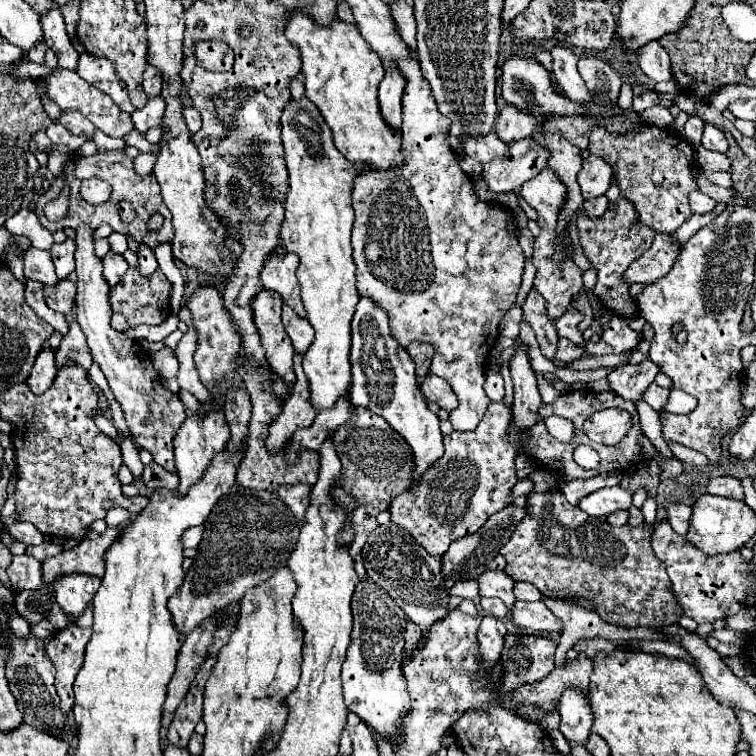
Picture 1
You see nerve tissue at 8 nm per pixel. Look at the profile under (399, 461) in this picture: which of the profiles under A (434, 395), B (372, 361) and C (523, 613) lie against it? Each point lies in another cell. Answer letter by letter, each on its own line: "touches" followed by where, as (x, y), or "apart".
A: apart
B: touches (394, 431)
C: apart

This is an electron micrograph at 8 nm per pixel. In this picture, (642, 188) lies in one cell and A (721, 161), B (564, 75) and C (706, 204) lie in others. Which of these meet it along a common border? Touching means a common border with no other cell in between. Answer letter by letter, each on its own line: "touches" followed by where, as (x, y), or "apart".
A: touches (693, 159)
B: apart
C: touches (688, 200)

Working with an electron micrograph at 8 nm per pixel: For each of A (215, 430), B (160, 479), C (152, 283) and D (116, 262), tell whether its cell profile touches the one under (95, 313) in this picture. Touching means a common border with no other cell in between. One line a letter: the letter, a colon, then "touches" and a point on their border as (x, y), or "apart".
A: touches (173, 441)
B: touches (163, 467)
C: touches (109, 301)
D: touches (102, 275)

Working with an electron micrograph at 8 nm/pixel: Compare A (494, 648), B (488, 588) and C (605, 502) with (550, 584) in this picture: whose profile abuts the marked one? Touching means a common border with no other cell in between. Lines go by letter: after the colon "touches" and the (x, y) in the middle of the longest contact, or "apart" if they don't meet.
A: apart
B: touches (509, 575)
C: touches (587, 513)

